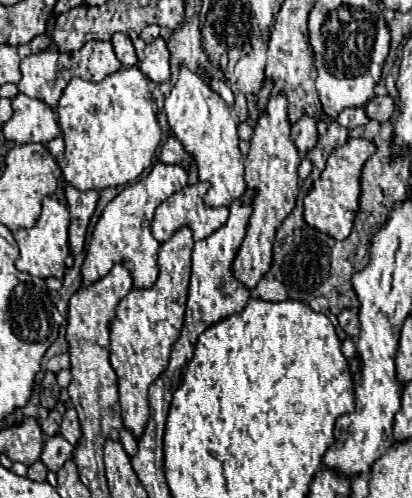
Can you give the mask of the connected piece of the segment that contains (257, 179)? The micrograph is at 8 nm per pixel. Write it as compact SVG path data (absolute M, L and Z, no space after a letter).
M278 93L270 99L266 113L258 119L254 135L250 139L250 151L246 157L246 185L258 189L254 199L254 211L248 223L246 239L238 249L234 259L232 271L236 279L240 279L246 287L254 289L262 275L270 269L272 263L272 243L276 229L282 221L290 215L299 193L298 165L300 165L300 151L290 139L290 121L288 121L288 99L284 93Z

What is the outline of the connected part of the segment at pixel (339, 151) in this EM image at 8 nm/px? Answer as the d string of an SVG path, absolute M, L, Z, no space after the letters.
M358 137L358 139L348 139L346 145L336 147L330 153L330 157L326 161L326 169L322 171L320 179L314 181L314 187L310 189L310 193L304 197L304 221L312 229L322 231L322 233L334 237L336 241L344 241L350 235L352 221L358 211L360 171L362 171L362 165L366 163L366 159L372 157L372 151L376 151L376 147L372 147L372 141Z

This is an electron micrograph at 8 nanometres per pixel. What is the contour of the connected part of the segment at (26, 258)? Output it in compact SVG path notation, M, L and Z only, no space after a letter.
M46 197L42 201L42 215L38 217L36 225L30 229L18 229L14 233L14 239L20 247L20 255L16 259L16 267L20 271L26 271L30 275L48 279L48 277L56 277L62 279L64 275L64 261L70 255L68 249L68 225L70 225L70 215L68 209L56 199L56 197Z

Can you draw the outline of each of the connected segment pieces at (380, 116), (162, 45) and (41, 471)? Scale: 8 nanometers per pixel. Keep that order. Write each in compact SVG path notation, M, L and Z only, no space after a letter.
M384 95L384 97L374 97L364 109L366 109L368 119L374 119L374 121L378 121L378 123L384 123L384 121L388 121L388 119L392 117L392 113L394 113L394 101L392 101L388 95Z
M158 37L154 43L146 45L144 59L140 61L138 69L154 83L164 83L170 77L170 65L168 65L168 49L166 41Z
M36 461L34 465L28 467L28 475L26 477L32 479L32 481L46 481L46 473L48 473L46 465L42 461Z

